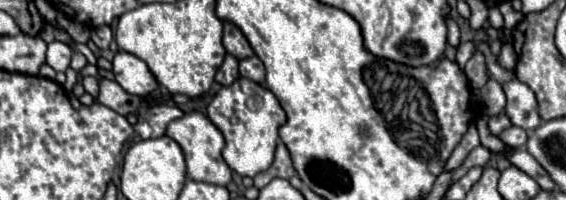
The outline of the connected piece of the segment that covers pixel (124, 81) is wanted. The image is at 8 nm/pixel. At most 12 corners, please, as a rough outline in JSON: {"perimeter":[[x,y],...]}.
{"perimeter":[[129,52],[115,54],[121,88],[147,96],[159,88],[147,64]]}

